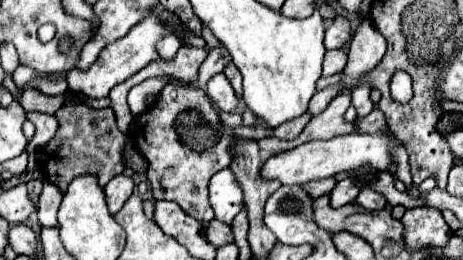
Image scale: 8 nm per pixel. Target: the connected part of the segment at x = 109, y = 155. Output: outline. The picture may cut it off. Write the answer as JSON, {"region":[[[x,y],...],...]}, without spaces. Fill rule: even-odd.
{"region":[[[64,105],[60,107],[54,117],[58,119],[60,127],[54,139],[38,151],[38,161],[46,165],[46,177],[50,183],[60,187],[64,193],[70,181],[82,173],[98,175],[98,183],[104,187],[112,177],[122,173],[124,163],[124,147],[126,135],[116,127],[114,111],[108,109],[92,109],[86,105]]]}

